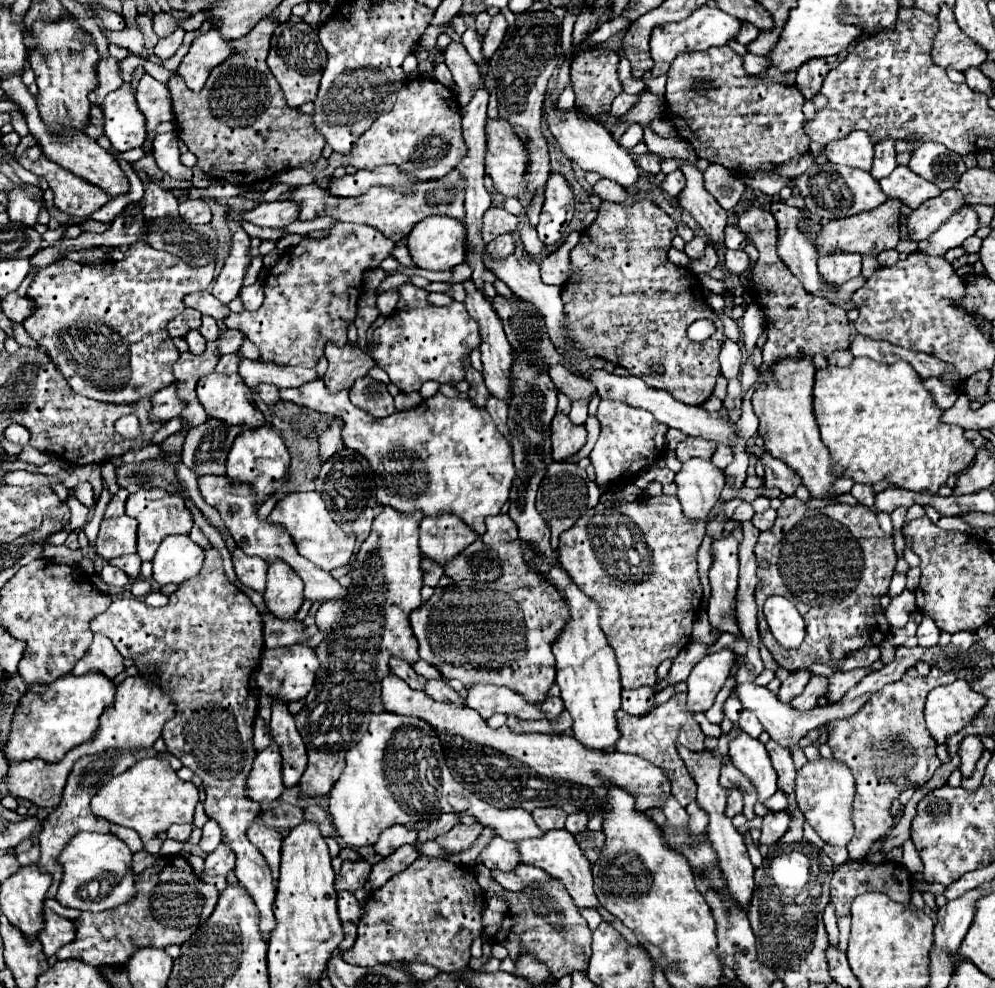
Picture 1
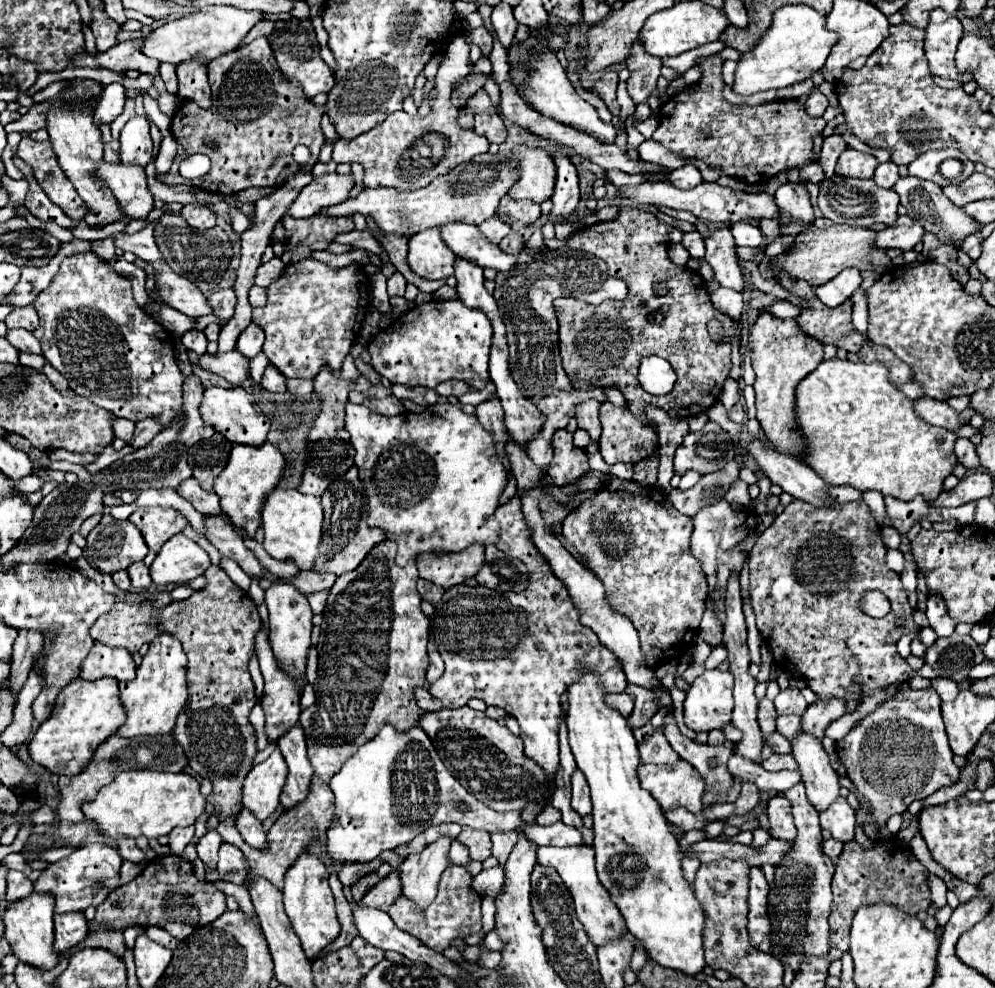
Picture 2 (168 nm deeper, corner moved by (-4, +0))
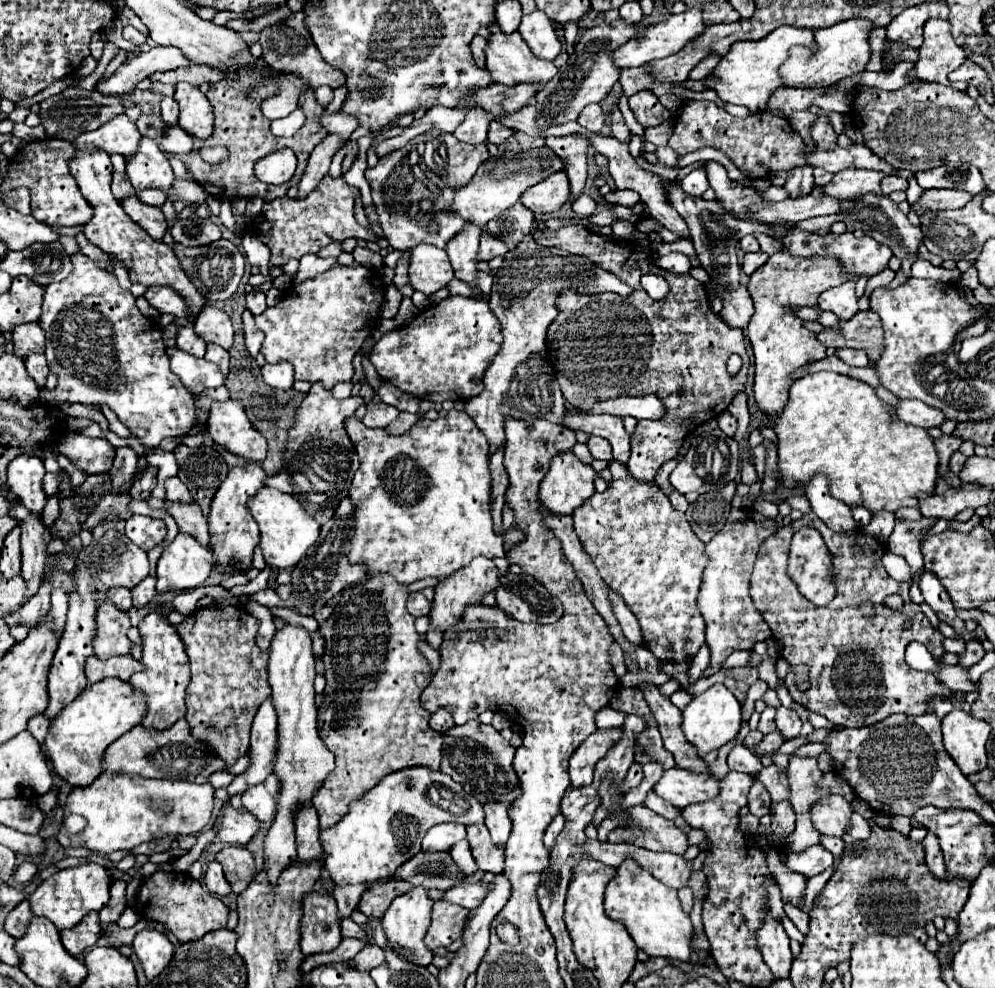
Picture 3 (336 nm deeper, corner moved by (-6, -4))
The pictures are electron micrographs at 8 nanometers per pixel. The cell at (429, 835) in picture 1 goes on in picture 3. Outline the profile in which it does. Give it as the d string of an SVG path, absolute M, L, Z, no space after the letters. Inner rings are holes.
M415 886L413 890L397 896L381 920L385 936L393 938L393 942L397 942L397 946L405 946L405 950L413 950L413 958L407 958L407 960L411 960L413 964L421 964L421 966L429 966L431 958L433 958L433 952L429 952L429 948L423 944L423 936L431 922L431 906L433 906L433 900L429 898L427 892L429 892L429 888Z

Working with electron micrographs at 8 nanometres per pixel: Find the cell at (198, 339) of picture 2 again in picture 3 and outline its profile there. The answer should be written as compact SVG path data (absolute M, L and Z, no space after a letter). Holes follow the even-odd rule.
M189 326L179 328L179 332L177 332L177 348L179 350L201 358L201 356L205 356L205 346L207 344L193 332L193 328L189 328Z

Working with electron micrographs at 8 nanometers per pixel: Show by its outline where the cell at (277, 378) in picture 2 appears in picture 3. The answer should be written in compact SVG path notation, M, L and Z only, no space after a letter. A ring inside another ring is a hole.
M287 362L265 364L261 368L261 374L263 374L265 384L269 384L271 388L289 390L293 386L293 366L289 366Z

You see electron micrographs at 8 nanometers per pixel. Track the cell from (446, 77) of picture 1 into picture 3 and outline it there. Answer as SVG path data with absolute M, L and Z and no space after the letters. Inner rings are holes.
M497 24L491 26L493 36L489 38L489 46L485 50L487 54L487 70L491 74L493 82L505 84L505 86L517 86L517 84L533 84L537 88L537 92L541 92L545 88L545 84L559 72L557 66L551 60L541 60L537 58L531 48L527 46L527 42L521 38L521 34L513 32L513 34L503 34L499 30Z

